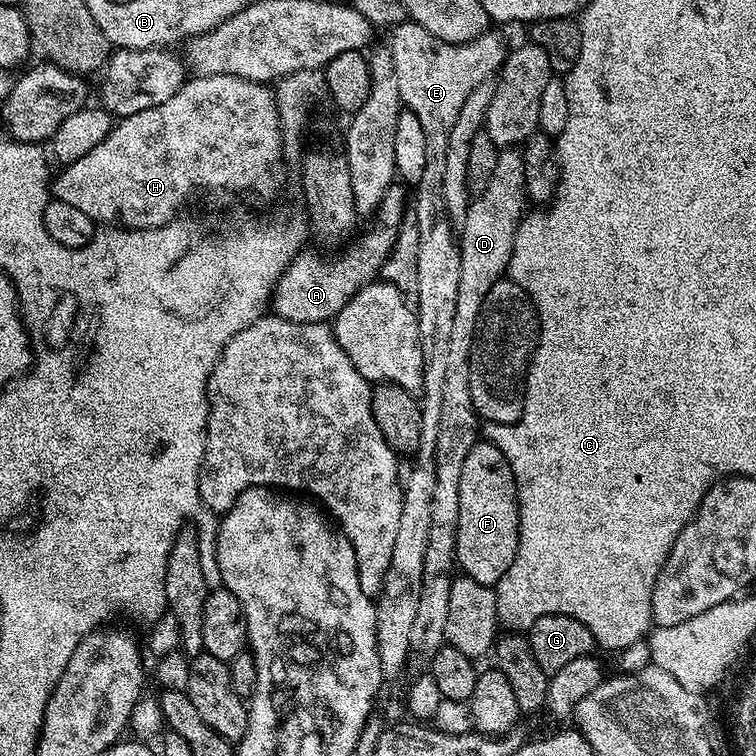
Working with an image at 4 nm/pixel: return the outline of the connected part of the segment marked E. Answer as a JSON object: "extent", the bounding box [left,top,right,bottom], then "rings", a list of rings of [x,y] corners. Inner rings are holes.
{"extent":[390,27,510,170],"rings":[[[413,27],[412,32],[403,36],[400,30],[393,31],[390,47],[394,58],[394,74],[398,74],[400,103],[407,111],[422,122],[426,130],[426,166],[429,170],[437,167],[444,148],[450,142],[451,127],[466,96],[478,82],[493,79],[499,73],[500,65],[510,51],[507,44],[495,30],[483,32],[465,44],[447,44],[442,38],[434,38],[426,30]]]}

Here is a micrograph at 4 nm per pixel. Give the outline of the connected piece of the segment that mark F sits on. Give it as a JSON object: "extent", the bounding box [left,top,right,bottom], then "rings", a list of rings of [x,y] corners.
{"extent":[456,442,520,586],"rings":[[[478,442],[470,450],[462,466],[462,478],[458,485],[458,538],[456,539],[456,563],[463,575],[474,578],[474,582],[494,586],[510,570],[514,554],[518,554],[520,541],[520,507],[516,497],[516,479],[506,462],[506,454],[498,446]]]}

